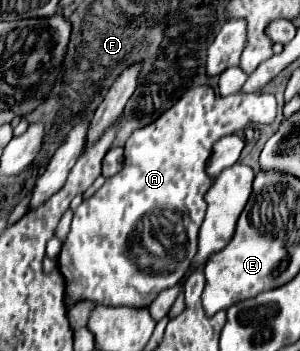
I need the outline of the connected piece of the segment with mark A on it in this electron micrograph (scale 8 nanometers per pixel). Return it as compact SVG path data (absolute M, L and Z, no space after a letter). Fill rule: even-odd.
M197 86L197 88L191 88L189 92L185 92L185 96L181 96L181 100L171 106L167 112L163 112L153 124L145 126L145 128L139 128L131 134L131 138L127 140L125 144L125 166L121 172L117 172L115 176L107 178L105 184L91 196L91 198L85 198L81 202L81 206L75 210L75 216L73 216L73 224L71 224L71 230L67 234L67 238L63 240L63 246L61 246L61 252L57 256L57 264L59 264L59 272L63 274L65 278L65 292L69 296L69 300L73 304L77 302L95 302L95 304L103 304L103 306L131 306L131 308L147 308L155 296L167 288L173 288L183 276L185 272L189 270L191 266L191 260L193 256L197 254L197 232L199 232L199 226L203 222L203 216L205 216L205 192L209 190L209 186L213 184L213 180L207 176L205 168L207 168L207 160L211 156L211 150L213 150L213 144L227 136L227 134L237 134L239 130L247 128L249 124L255 126L255 124L271 124L277 116L277 102L275 102L275 96L271 94L233 94L233 96L217 96L213 92L211 86Z

